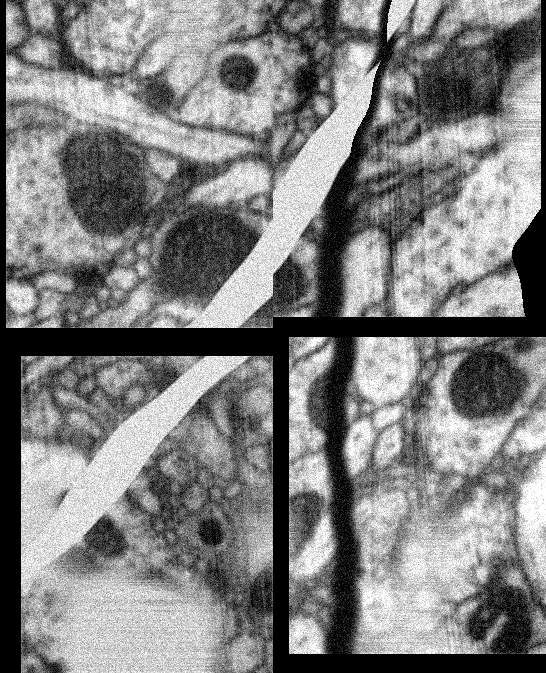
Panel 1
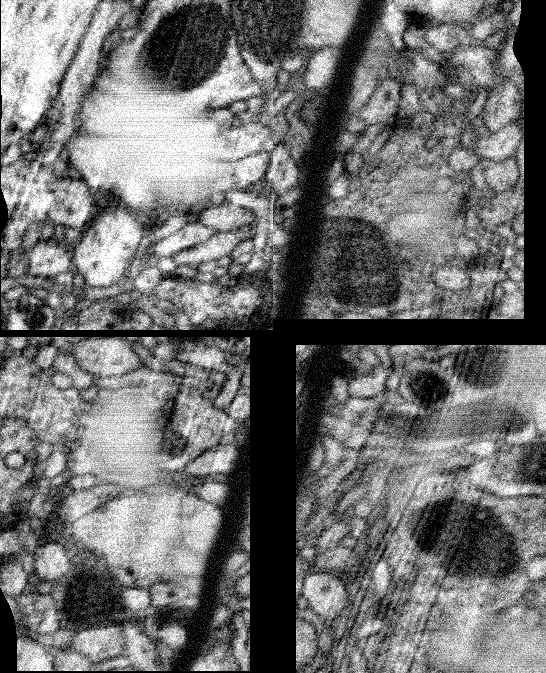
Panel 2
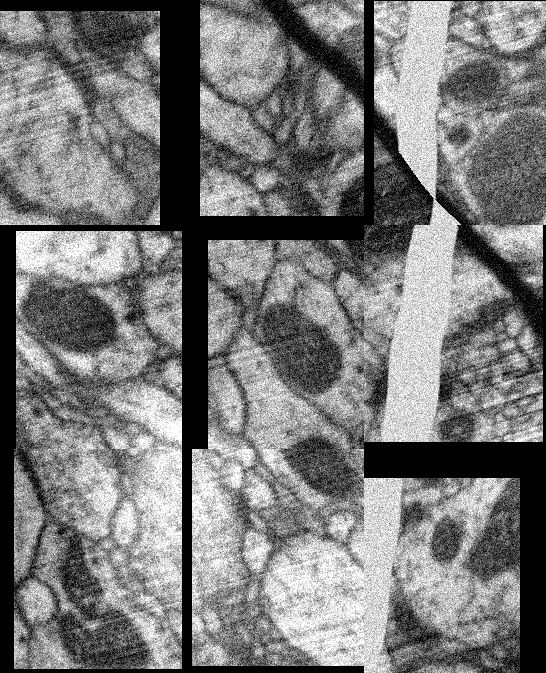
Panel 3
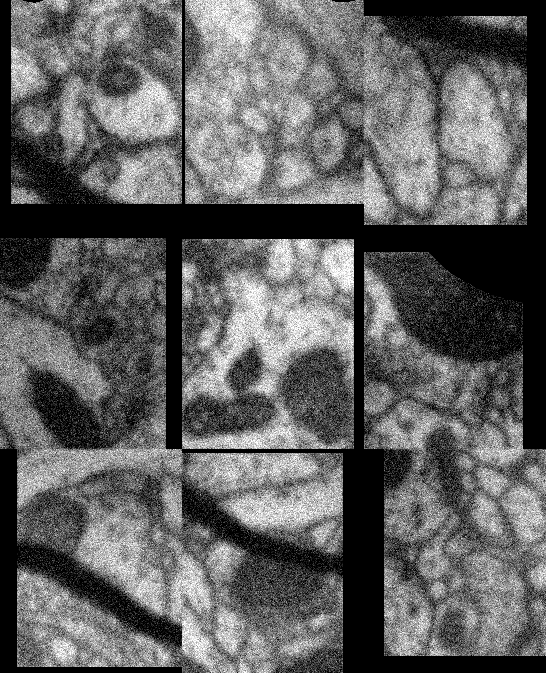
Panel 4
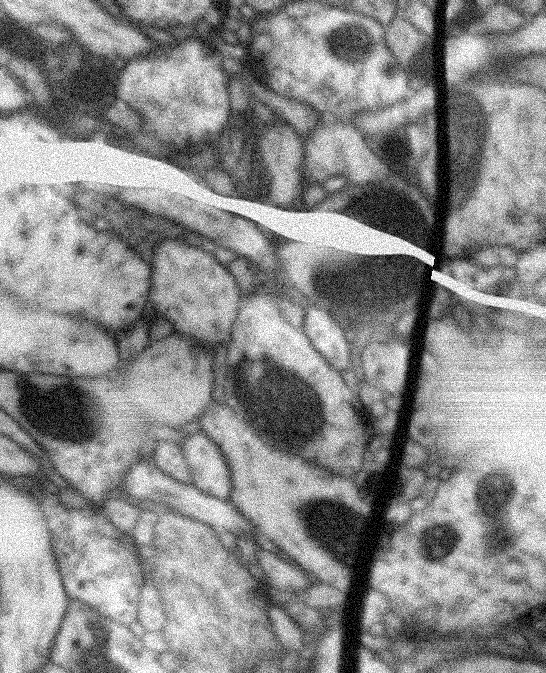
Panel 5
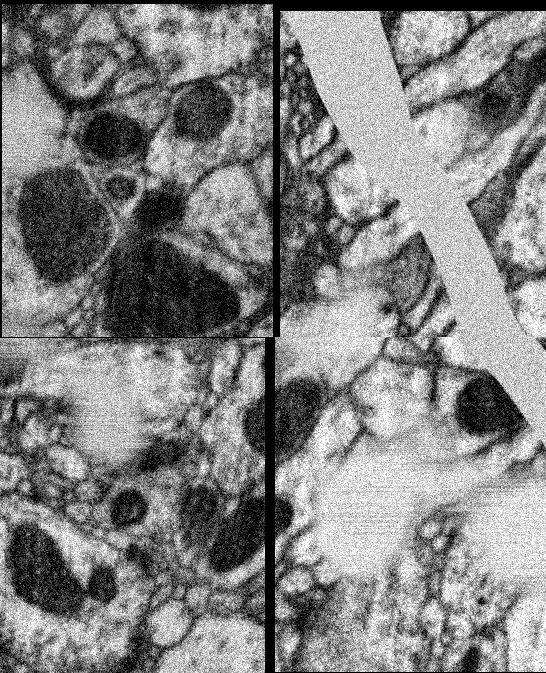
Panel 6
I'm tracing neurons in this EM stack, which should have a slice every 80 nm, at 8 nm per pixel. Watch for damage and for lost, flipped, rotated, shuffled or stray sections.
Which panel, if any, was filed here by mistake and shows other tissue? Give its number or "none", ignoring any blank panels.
2

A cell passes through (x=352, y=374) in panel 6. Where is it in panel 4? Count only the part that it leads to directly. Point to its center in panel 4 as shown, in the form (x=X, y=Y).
(x=470, y=128)

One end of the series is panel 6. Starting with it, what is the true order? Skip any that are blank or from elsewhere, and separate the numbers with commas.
6, 3, 5, 1, 4

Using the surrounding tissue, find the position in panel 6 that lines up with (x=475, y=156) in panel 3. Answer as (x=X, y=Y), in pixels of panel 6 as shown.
(x=103, y=210)

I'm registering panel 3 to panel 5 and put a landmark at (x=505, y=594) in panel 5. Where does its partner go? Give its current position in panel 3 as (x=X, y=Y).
(x=496, y=605)

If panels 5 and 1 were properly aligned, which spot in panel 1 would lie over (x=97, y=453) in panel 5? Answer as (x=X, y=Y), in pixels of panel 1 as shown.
(x=462, y=424)

